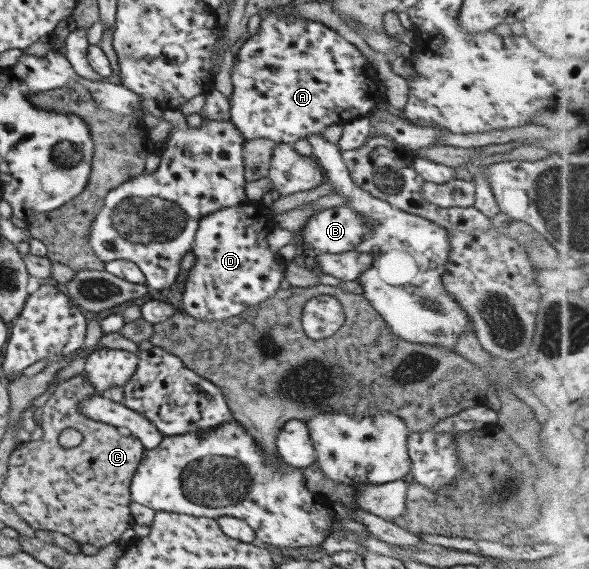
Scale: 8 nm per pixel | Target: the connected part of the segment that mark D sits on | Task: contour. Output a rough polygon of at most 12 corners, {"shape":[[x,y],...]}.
{"shape":[[269,207],[205,215],[183,312],[223,321],[268,301],[288,264]]}

